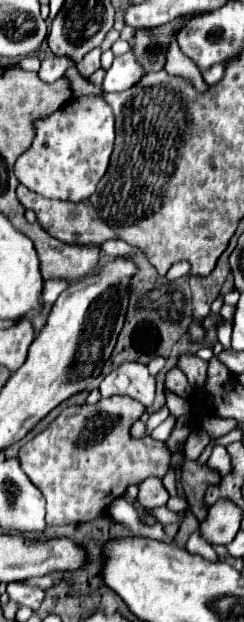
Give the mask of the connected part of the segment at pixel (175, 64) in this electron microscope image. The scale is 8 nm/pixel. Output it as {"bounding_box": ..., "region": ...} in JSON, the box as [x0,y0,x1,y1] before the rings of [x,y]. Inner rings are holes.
{"bounding_box":[165,38,209,93],"region":[[[175,38],[172,39],[169,47],[167,47],[167,51],[165,51],[165,71],[169,75],[175,75],[175,77],[181,77],[181,79],[189,81],[201,93],[209,91],[209,85],[201,77],[201,71],[191,63],[191,59],[187,59],[181,53]]]}

